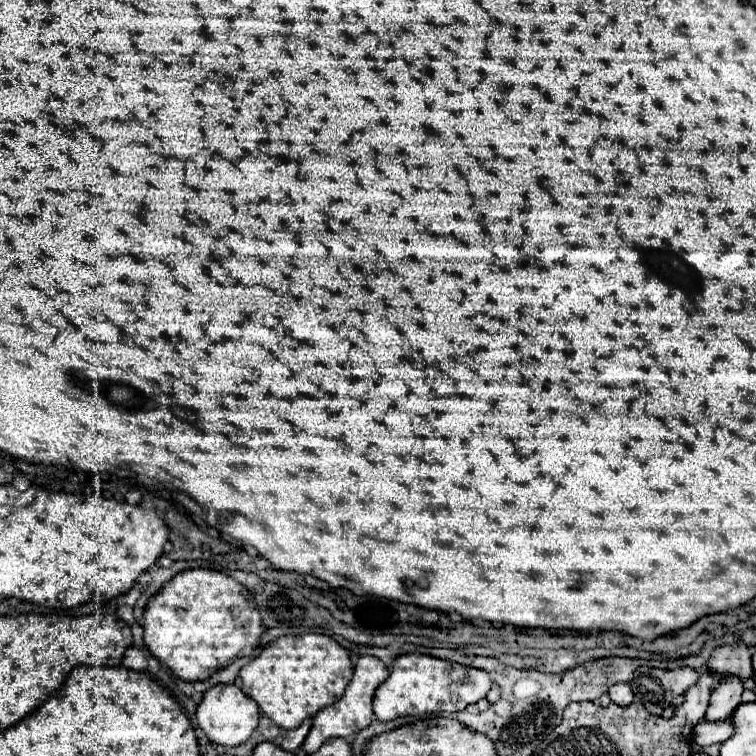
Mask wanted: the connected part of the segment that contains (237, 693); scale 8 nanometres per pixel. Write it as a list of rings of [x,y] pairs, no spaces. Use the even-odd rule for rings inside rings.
[[[216,684],[210,690],[204,692],[202,702],[196,708],[196,720],[198,726],[204,730],[210,742],[224,744],[224,746],[238,746],[250,738],[254,728],[258,726],[260,710],[258,704],[244,696],[244,692],[234,684]]]

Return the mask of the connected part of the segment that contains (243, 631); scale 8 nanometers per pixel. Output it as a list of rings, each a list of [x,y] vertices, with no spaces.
[[[194,568],[176,574],[170,582],[166,582],[146,604],[144,610],[144,644],[152,656],[156,656],[164,666],[172,670],[174,676],[186,682],[198,682],[210,678],[216,670],[228,666],[232,660],[240,656],[250,656],[258,646],[262,636],[262,620],[260,612],[254,606],[252,594],[234,578],[208,570]]]

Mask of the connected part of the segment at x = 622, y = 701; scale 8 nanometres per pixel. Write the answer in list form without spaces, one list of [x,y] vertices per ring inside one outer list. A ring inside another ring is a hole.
[[[624,682],[614,684],[614,686],[608,690],[608,694],[610,694],[610,700],[616,702],[616,704],[620,704],[620,706],[628,706],[628,704],[632,702],[632,698],[634,698],[630,684],[624,684]]]

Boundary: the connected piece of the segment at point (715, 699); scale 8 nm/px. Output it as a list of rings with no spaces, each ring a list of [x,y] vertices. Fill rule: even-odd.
[[[720,680],[710,696],[706,720],[728,720],[734,708],[742,702],[742,680]]]

